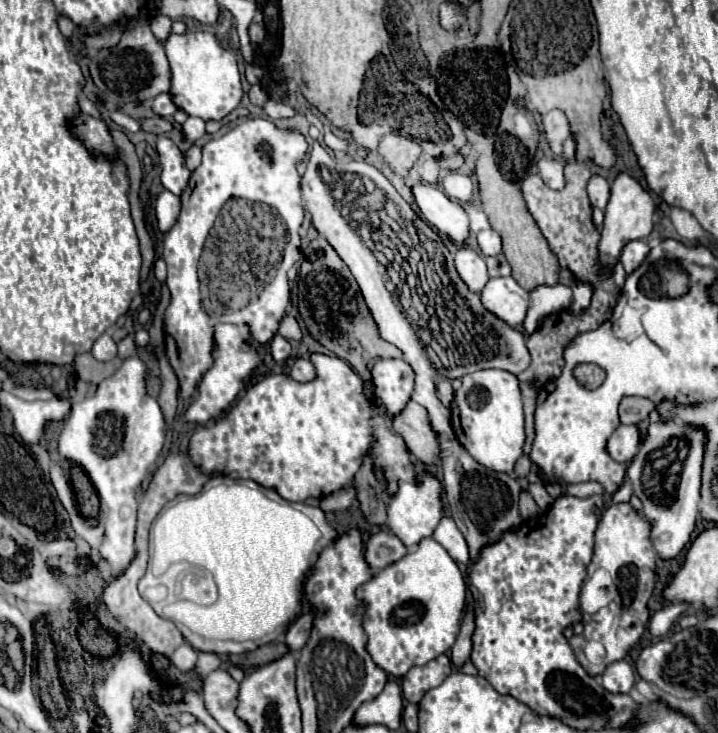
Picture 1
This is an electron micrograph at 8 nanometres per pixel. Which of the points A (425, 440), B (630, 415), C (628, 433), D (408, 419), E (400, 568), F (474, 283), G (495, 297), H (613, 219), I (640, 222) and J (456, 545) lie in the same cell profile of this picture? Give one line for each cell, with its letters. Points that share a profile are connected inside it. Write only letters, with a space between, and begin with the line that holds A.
A D
B
C
E
F
G
H I
J

